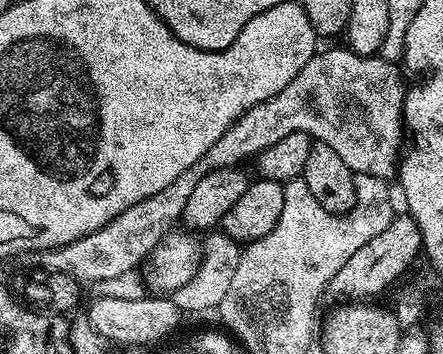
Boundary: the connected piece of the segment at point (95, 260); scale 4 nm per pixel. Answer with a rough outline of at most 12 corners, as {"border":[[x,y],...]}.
{"border":[[316,52],[158,195],[39,254],[89,285],[137,272],[198,179],[291,133],[395,178],[406,81],[380,55]]}

